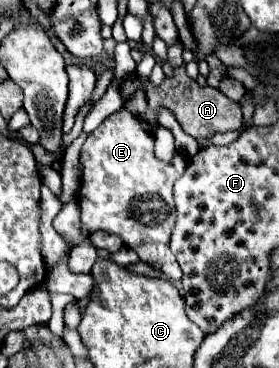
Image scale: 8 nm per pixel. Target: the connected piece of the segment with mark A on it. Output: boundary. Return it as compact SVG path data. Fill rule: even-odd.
M176 67L172 71L172 75L164 77L164 81L160 85L152 85L150 81L144 81L138 73L130 73L124 75L122 81L118 83L118 93L124 99L124 105L136 95L136 91L142 89L146 93L148 99L148 109L144 115L140 117L140 123L144 125L144 129L148 129L148 133L156 133L158 129L158 121L156 121L156 111L160 107L168 109L174 113L176 121L182 125L182 129L186 133L190 133L194 139L208 139L214 133L226 133L226 131L234 131L242 127L242 111L240 105L234 103L232 99L228 99L226 95L222 95L218 89L208 87L208 85L200 85L198 81L194 81L192 77L188 77L184 67Z

